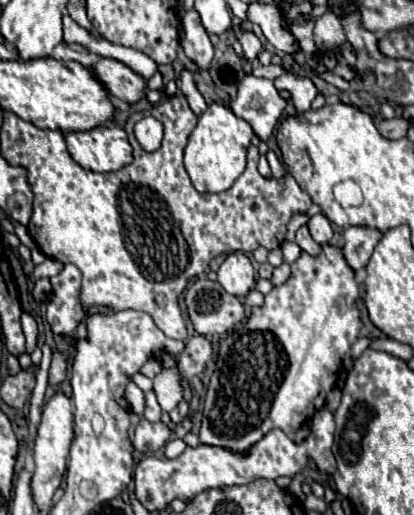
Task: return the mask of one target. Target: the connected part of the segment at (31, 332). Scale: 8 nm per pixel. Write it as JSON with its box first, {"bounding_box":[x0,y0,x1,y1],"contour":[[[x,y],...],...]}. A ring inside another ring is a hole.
{"bounding_box":[21,311,37,353],"contour":[[[23,311],[23,315],[21,315],[21,327],[23,327],[23,333],[27,337],[27,353],[31,353],[35,349],[35,345],[37,345],[37,323],[31,317],[31,313]]]}

